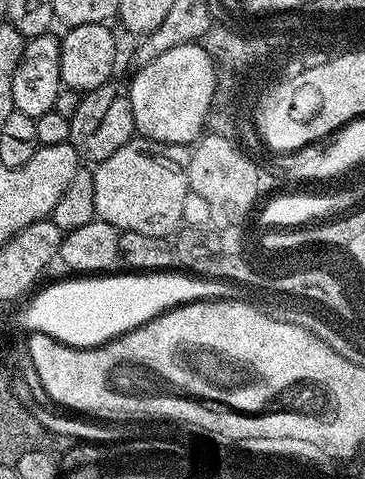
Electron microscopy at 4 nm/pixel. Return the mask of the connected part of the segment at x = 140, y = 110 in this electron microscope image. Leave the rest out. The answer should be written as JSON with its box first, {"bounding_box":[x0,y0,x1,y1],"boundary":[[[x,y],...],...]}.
{"bounding_box":[126,42,218,148],"boundary":[[[187,42],[181,46],[172,46],[166,52],[149,57],[148,62],[132,78],[132,83],[126,87],[126,95],[129,110],[132,113],[135,133],[141,139],[149,142],[162,142],[169,147],[177,148],[183,142],[191,143],[201,137],[202,131],[206,126],[206,119],[210,111],[204,106],[204,102],[209,99],[209,88],[218,86],[218,72],[214,65],[211,54],[204,47],[195,42]]]}

